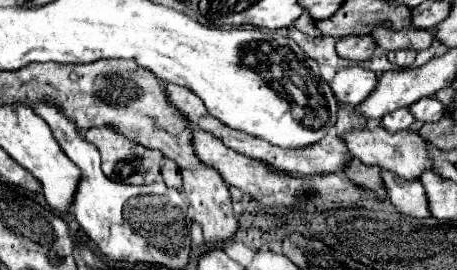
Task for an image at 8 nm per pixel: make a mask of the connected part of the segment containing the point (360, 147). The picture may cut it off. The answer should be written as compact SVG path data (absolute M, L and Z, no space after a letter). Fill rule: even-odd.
M377 122L373 128L351 128L343 134L343 142L347 144L349 152L359 158L363 164L373 164L379 168L385 168L389 172L395 172L401 178L413 180L419 178L425 168L431 168L431 160L427 156L427 148L423 138L417 132L385 132L381 122Z

